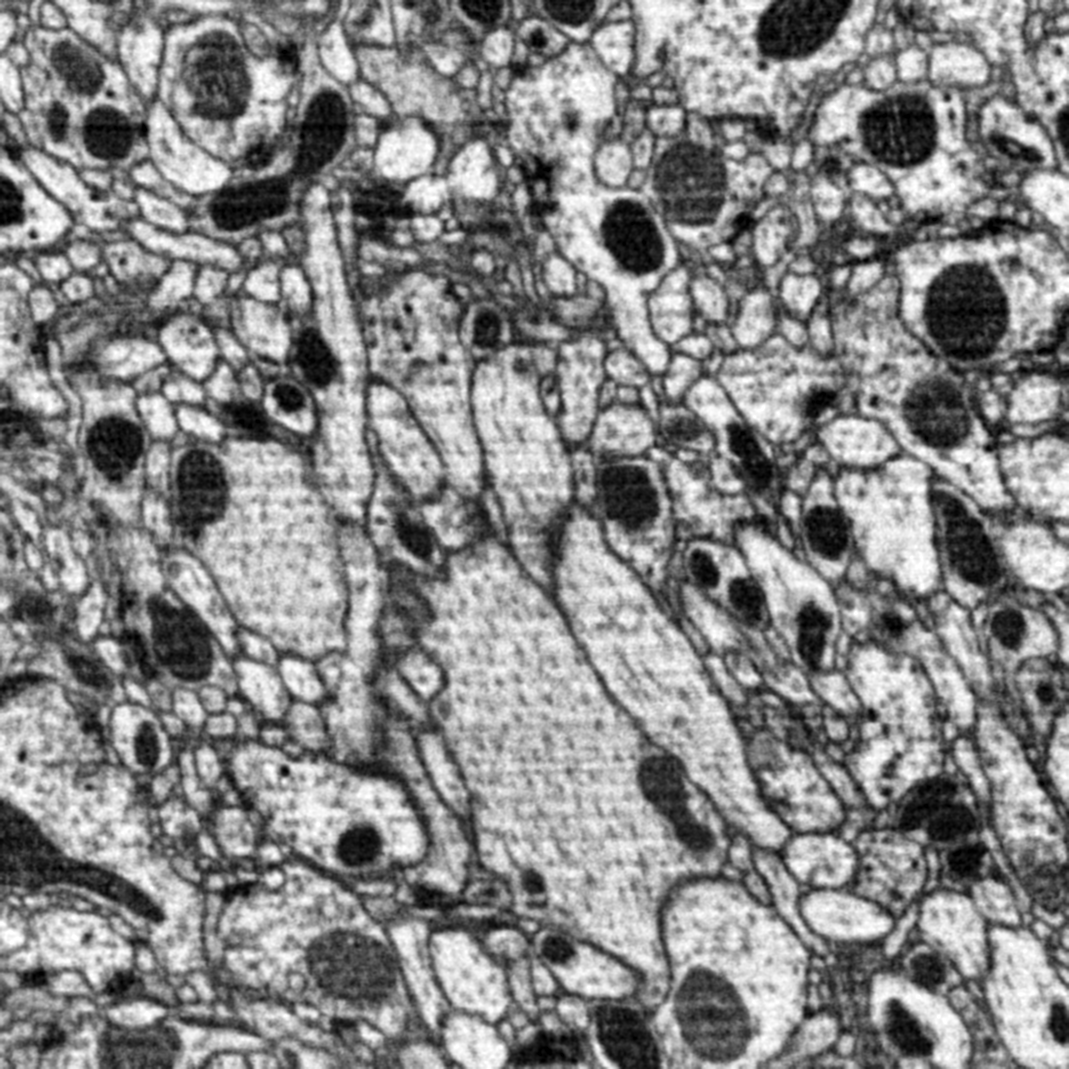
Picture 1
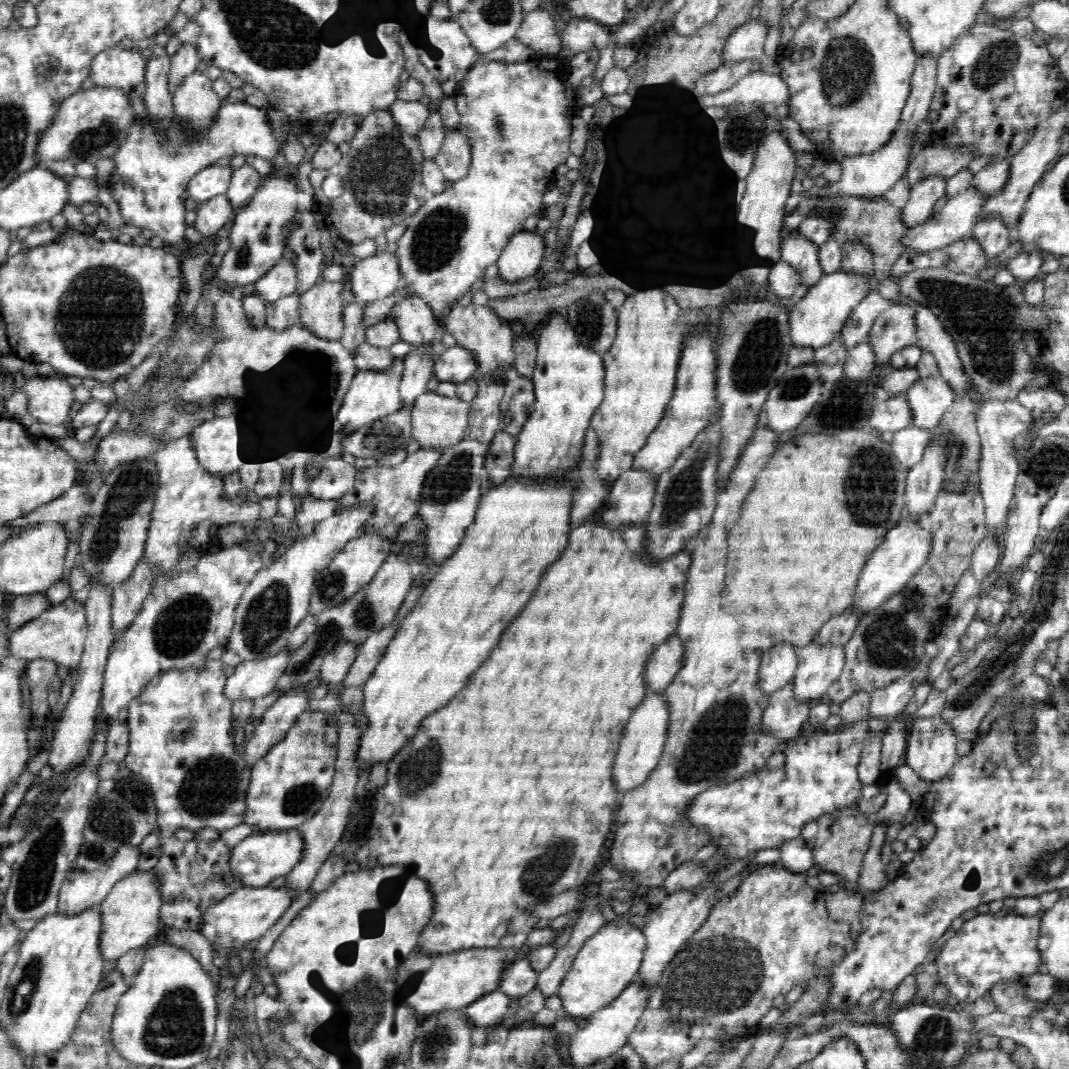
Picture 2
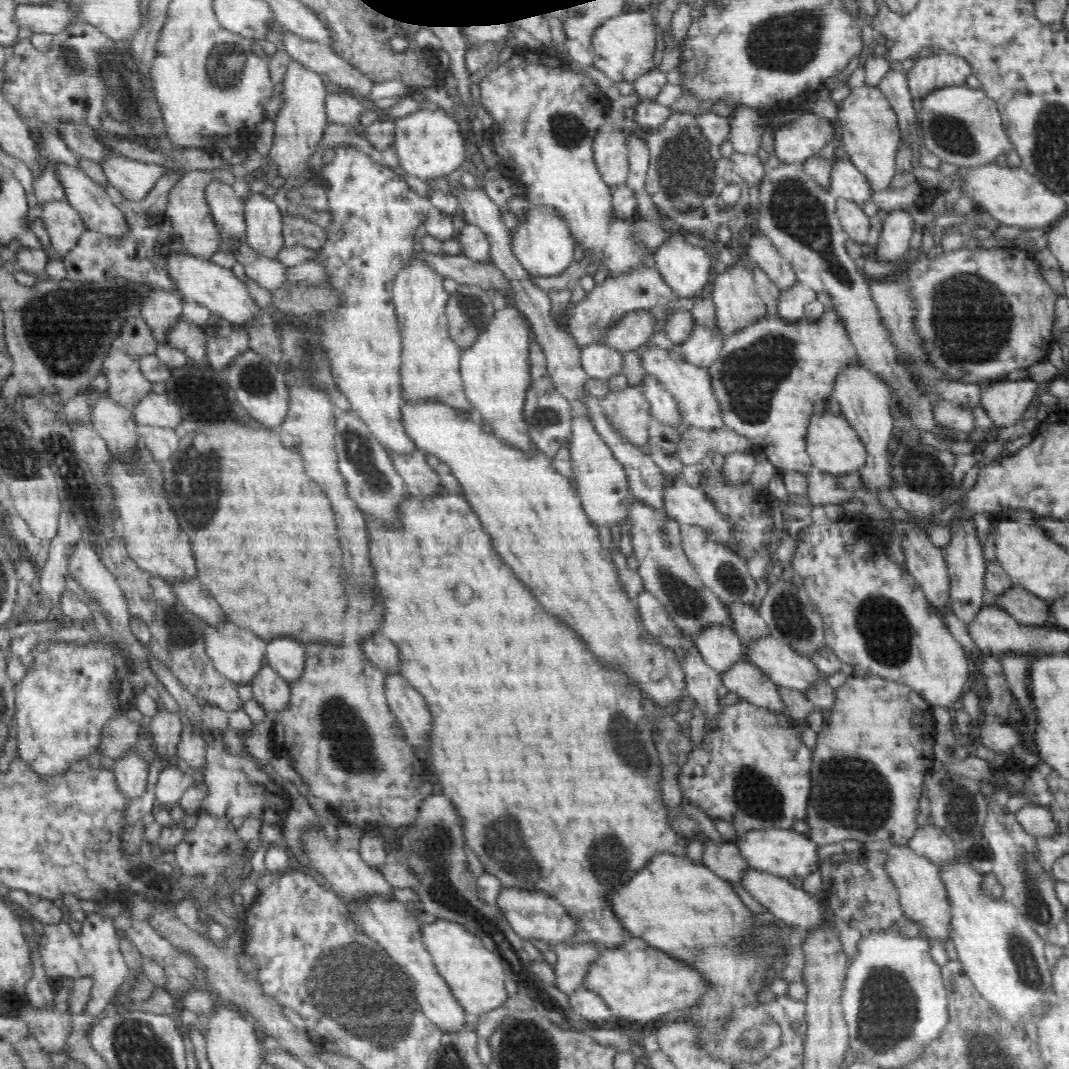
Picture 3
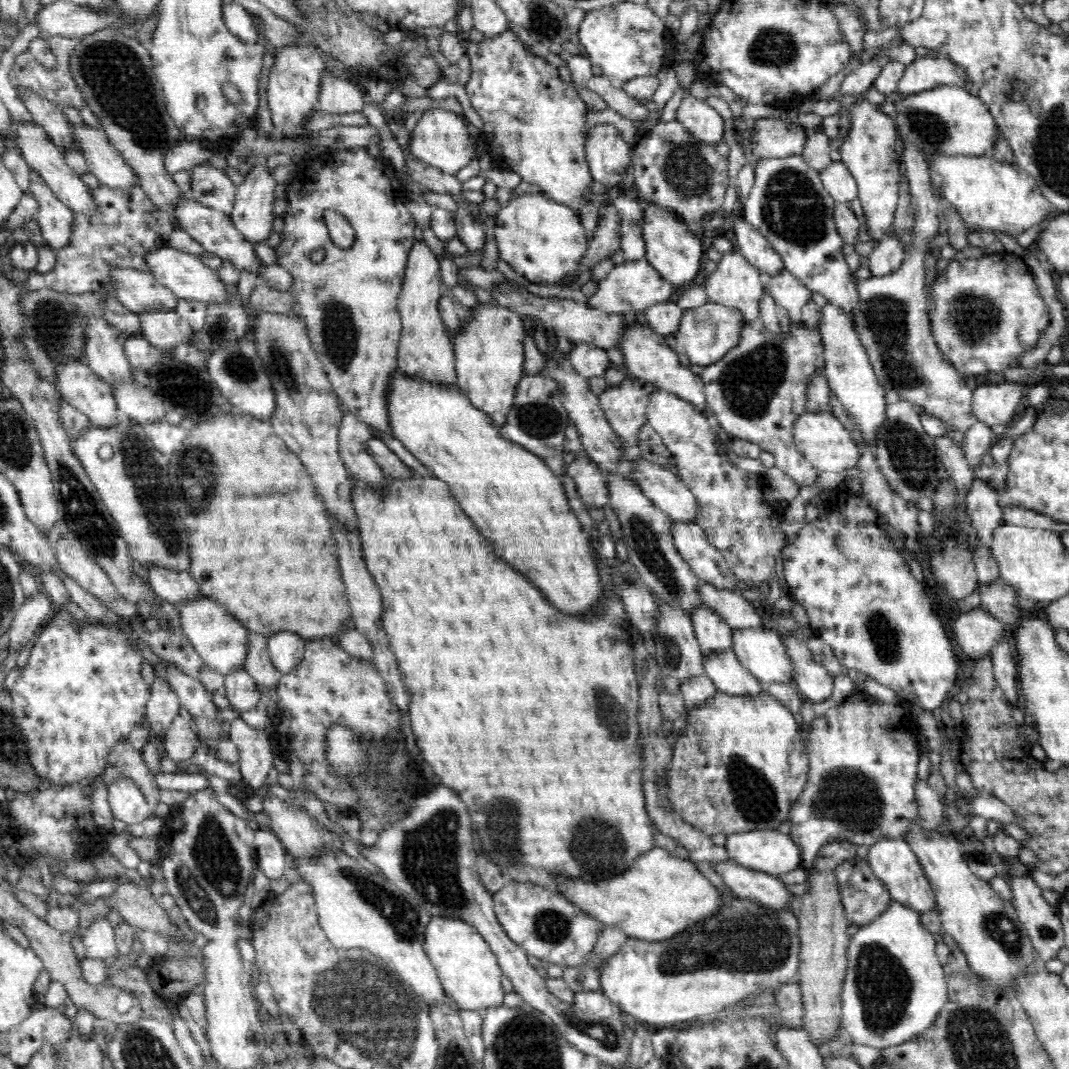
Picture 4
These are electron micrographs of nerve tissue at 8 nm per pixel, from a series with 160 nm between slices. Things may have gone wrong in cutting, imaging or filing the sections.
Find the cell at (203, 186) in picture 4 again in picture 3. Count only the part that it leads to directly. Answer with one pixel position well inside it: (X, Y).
(227, 206)

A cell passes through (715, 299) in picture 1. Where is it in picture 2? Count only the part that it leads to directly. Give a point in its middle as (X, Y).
(379, 276)

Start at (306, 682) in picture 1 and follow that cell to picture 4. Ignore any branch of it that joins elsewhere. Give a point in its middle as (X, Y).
(286, 650)

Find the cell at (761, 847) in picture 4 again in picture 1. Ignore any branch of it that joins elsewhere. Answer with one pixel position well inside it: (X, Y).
(823, 861)

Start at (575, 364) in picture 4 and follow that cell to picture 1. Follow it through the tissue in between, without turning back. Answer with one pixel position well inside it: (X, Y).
(622, 368)

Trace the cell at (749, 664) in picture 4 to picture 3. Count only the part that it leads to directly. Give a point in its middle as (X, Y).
(787, 668)

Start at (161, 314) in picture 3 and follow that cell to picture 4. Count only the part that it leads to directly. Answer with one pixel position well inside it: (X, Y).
(140, 291)

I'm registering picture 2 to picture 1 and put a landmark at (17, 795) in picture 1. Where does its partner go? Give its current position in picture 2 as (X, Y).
(1051, 795)

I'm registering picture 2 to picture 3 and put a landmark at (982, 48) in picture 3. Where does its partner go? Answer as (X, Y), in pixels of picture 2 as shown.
(86, 48)

